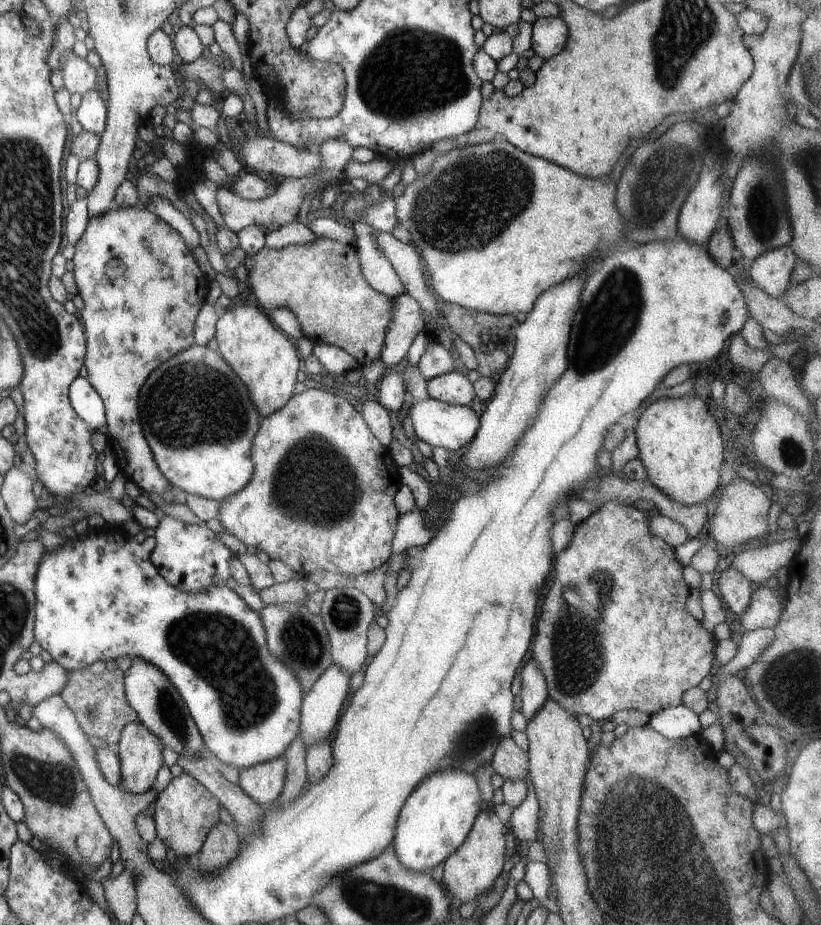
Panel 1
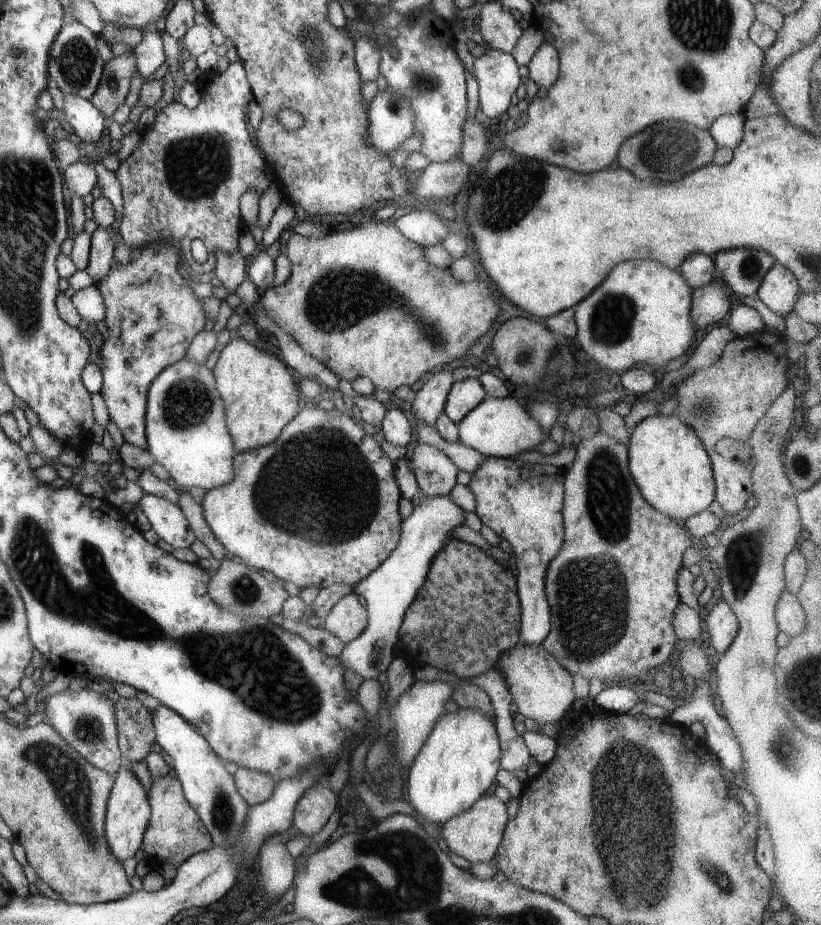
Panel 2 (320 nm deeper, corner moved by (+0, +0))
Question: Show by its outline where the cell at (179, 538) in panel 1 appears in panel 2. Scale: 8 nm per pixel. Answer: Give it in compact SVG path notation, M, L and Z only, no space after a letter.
M143 493L137 505L147 518L150 528L171 548L187 548L195 540L192 527L175 503Z

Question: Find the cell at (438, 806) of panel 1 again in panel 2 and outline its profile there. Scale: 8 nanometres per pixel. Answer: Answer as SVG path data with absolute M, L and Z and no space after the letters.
M458 707L456 712L445 711L431 727L431 734L425 738L423 746L419 748L417 756L413 758L409 772L407 772L407 788L401 790L415 812L429 822L438 826L452 816L467 810L478 796L494 782L495 773L500 769L500 746L494 722L476 708L466 709Z

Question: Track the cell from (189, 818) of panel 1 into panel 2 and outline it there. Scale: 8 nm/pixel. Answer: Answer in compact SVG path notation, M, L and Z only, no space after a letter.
M167 774L156 778L154 782L152 780L146 797L150 806L150 816L140 844L145 857L157 858L159 862L177 868L192 854L207 850L212 845L210 834L187 802L182 784L177 777Z

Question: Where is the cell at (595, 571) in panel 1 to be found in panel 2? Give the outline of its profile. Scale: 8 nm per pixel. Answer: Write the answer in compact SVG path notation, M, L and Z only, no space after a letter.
M598 430L589 438L581 439L574 450L575 455L571 466L563 469L562 525L564 537L557 554L549 561L544 576L544 591L547 602L550 604L549 612L551 615L549 632L540 643L572 676L580 674L585 680L596 676L603 683L603 686L608 684L615 686L632 685L641 674L654 670L654 666L665 662L671 649L675 648L678 643L673 626L671 626L674 608L680 601L675 586L675 575L677 570L681 568L682 554L687 547L691 546L691 540L689 539L688 530L683 525L679 526L679 522L675 522L671 517L653 509L641 496L629 472L628 452L622 442L617 442L613 437Z

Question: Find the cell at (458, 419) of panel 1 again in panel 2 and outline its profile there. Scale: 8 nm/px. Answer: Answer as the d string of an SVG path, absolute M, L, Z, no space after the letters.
M485 397L457 424L458 442L472 448L484 457L511 457L525 451L536 450L547 436L537 421L525 412L513 397Z

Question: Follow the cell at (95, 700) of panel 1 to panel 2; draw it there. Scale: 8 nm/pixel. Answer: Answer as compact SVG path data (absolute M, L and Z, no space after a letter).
M120 697L114 704L118 747L124 762L143 761L155 740L151 718L141 701Z

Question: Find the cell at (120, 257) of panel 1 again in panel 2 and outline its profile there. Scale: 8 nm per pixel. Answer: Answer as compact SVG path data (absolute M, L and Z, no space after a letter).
M159 241L157 243L152 243L133 251L134 255L139 252L137 259L131 261L129 264L123 266L119 265L117 268L113 268L105 275L102 281L95 283L98 288L98 291L101 293L102 301L105 307L104 310L104 322L107 326L107 338L102 340L102 346L99 350L99 356L101 357L101 364L98 365L99 370L102 374L102 385L100 391L97 393L103 397L106 409L108 410L108 419L113 421L121 430L122 437L124 442L129 444L139 446L146 449L146 440L145 440L145 431L144 431L144 414L146 409L146 394L151 381L156 377L156 374L159 374L165 367L168 367L170 364L173 364L175 361L184 358L186 348L189 346L191 339L203 328L205 318L201 313L201 299L195 298L191 288L188 286L190 281L187 279L185 274L180 270L180 263L183 259L183 254L173 247L170 242Z

